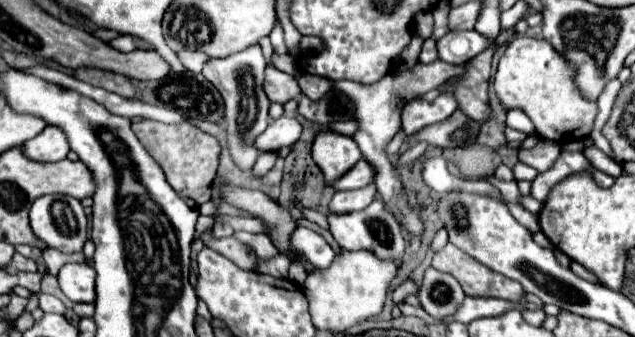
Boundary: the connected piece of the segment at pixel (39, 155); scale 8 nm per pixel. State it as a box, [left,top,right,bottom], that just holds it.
[23,126,69,162]

